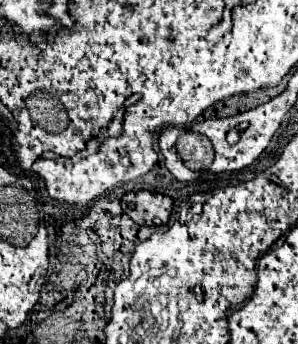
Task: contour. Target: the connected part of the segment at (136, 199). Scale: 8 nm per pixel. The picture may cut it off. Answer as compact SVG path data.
M148 190L128 192L122 198L122 208L136 224L148 224L154 218L160 218L166 224L172 212L172 198Z

